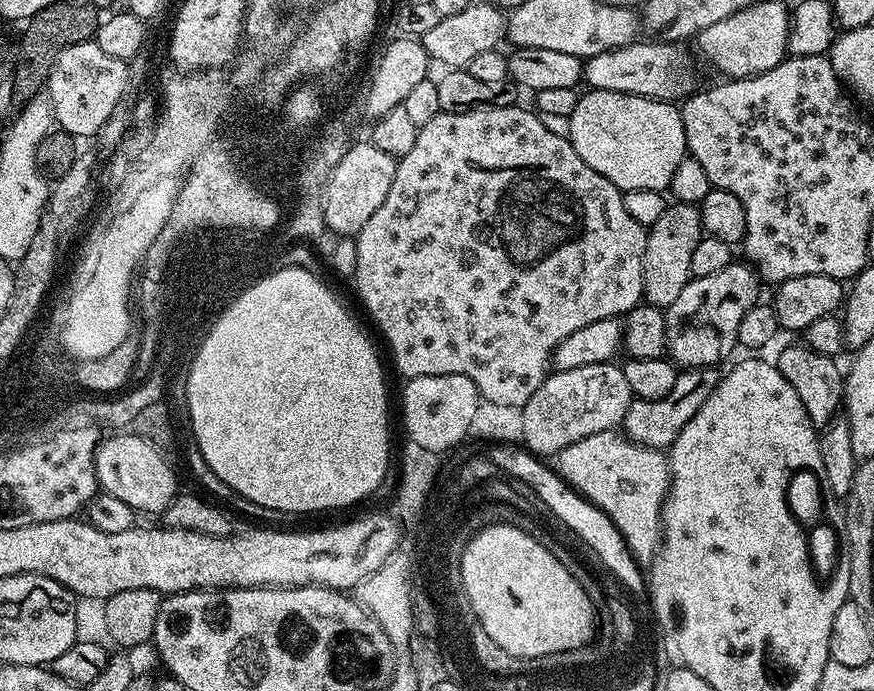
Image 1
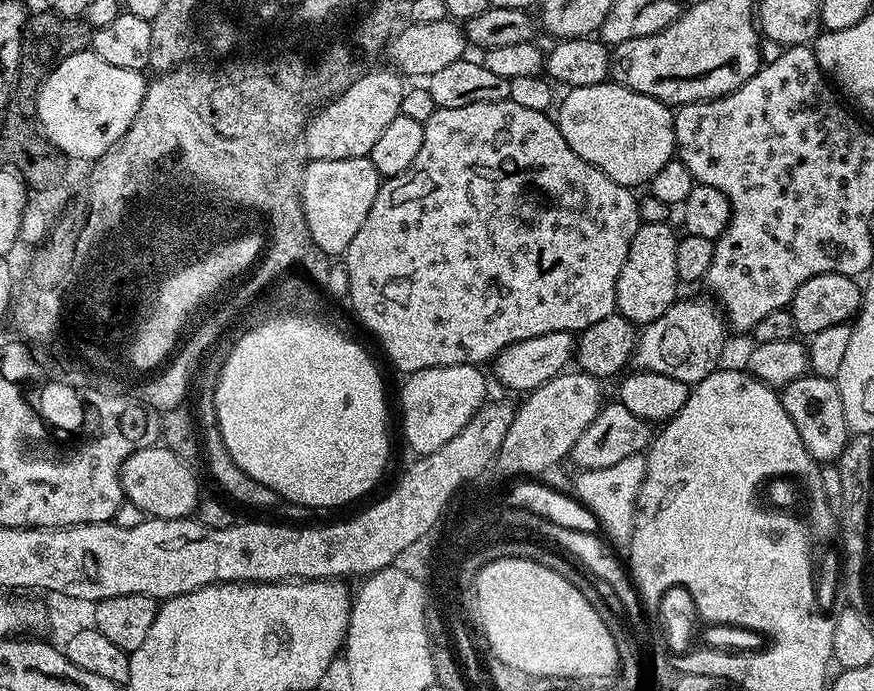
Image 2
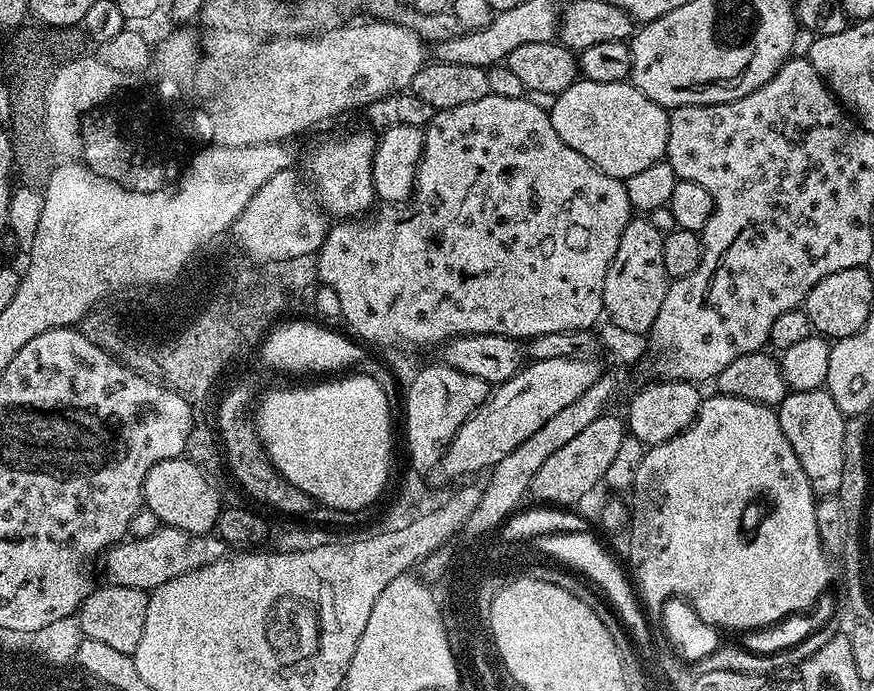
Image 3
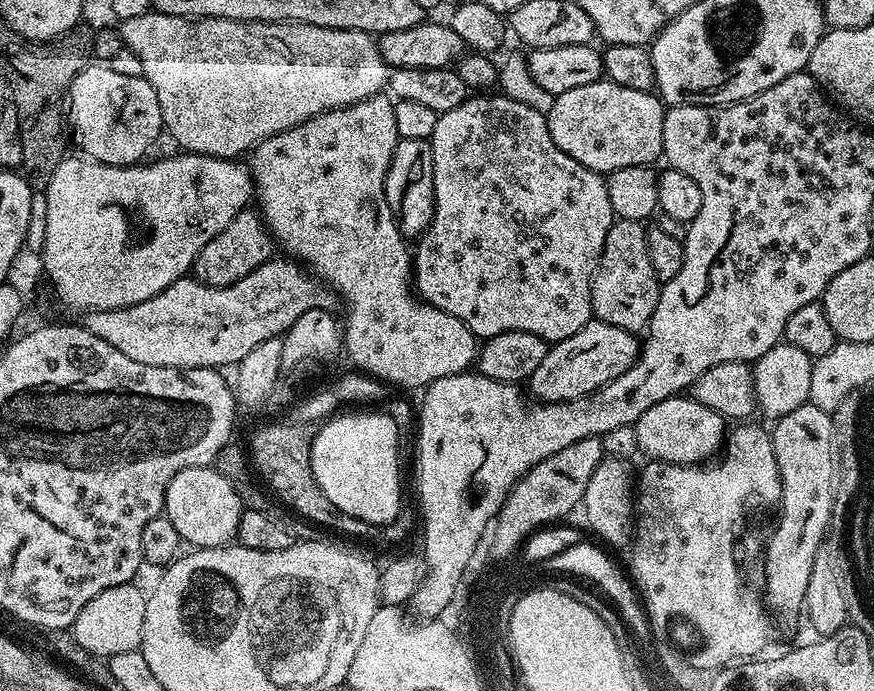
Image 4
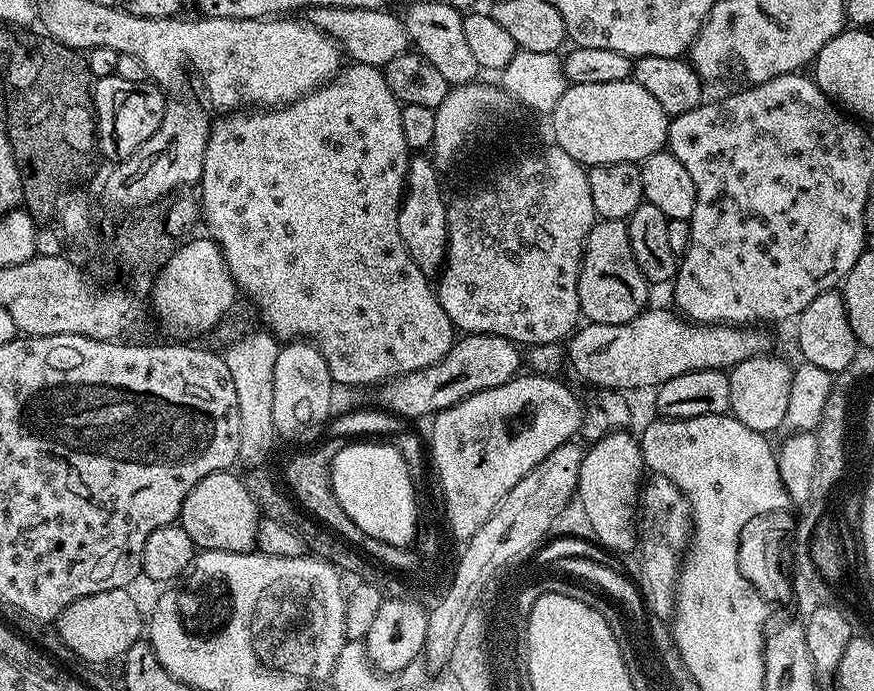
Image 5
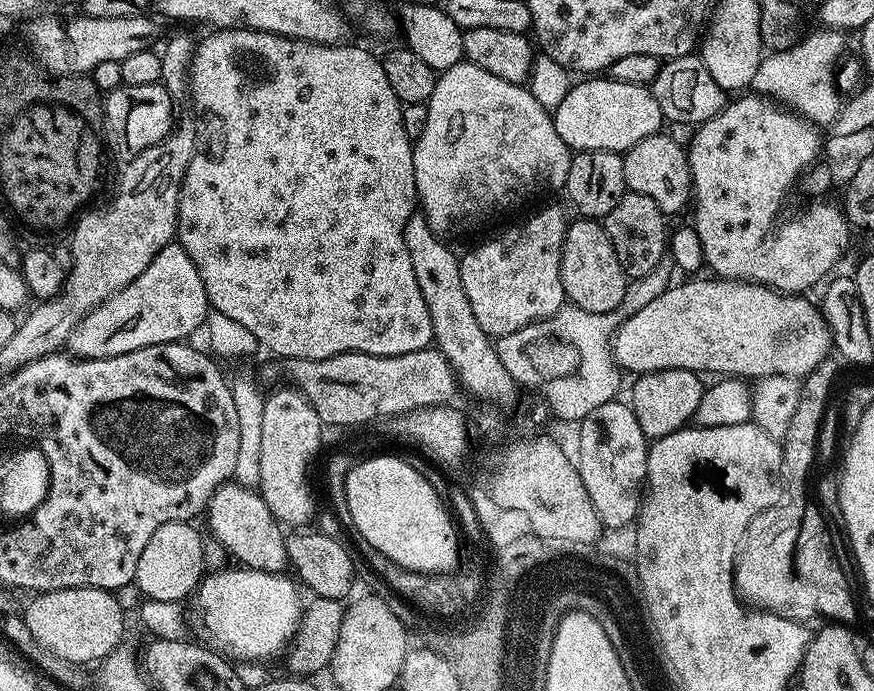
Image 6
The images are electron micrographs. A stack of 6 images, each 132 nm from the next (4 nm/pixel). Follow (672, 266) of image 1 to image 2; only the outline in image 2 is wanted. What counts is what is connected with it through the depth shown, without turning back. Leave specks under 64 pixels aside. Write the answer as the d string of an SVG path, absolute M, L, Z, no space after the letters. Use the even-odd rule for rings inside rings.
M641 223L640 229L634 234L634 242L630 242L630 254L626 254L626 262L622 262L622 274L618 274L618 286L616 287L616 312L637 326L643 326L662 318L671 304L678 299L676 288L681 287L678 278L678 232L672 229L671 223L653 224Z

